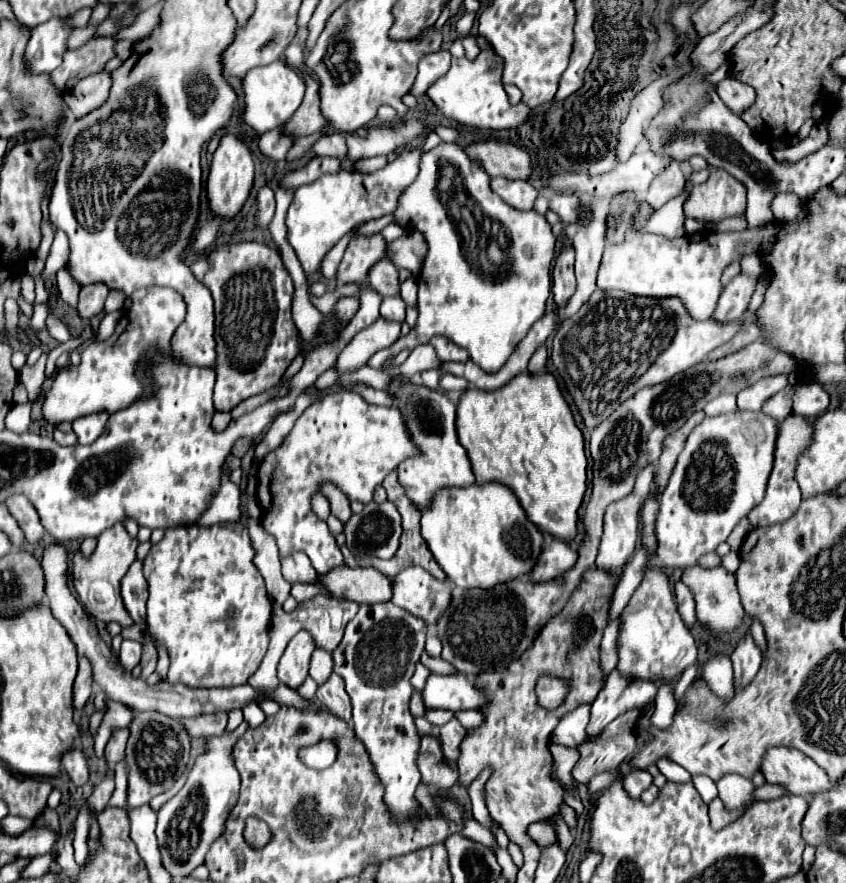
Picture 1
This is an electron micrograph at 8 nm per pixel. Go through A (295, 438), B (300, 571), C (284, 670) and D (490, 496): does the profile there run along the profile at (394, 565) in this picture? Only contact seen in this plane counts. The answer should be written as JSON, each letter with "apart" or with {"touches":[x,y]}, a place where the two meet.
{"A":{"touches":[387,476]},"B":"apart","C":"apart","D":{"touches":[429,548]}}

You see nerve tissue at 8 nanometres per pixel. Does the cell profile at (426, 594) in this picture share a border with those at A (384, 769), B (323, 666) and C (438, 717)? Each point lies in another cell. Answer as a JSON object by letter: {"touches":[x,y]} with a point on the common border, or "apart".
{"A":{"touches":[410,613]},"B":"apart","C":"apart"}

